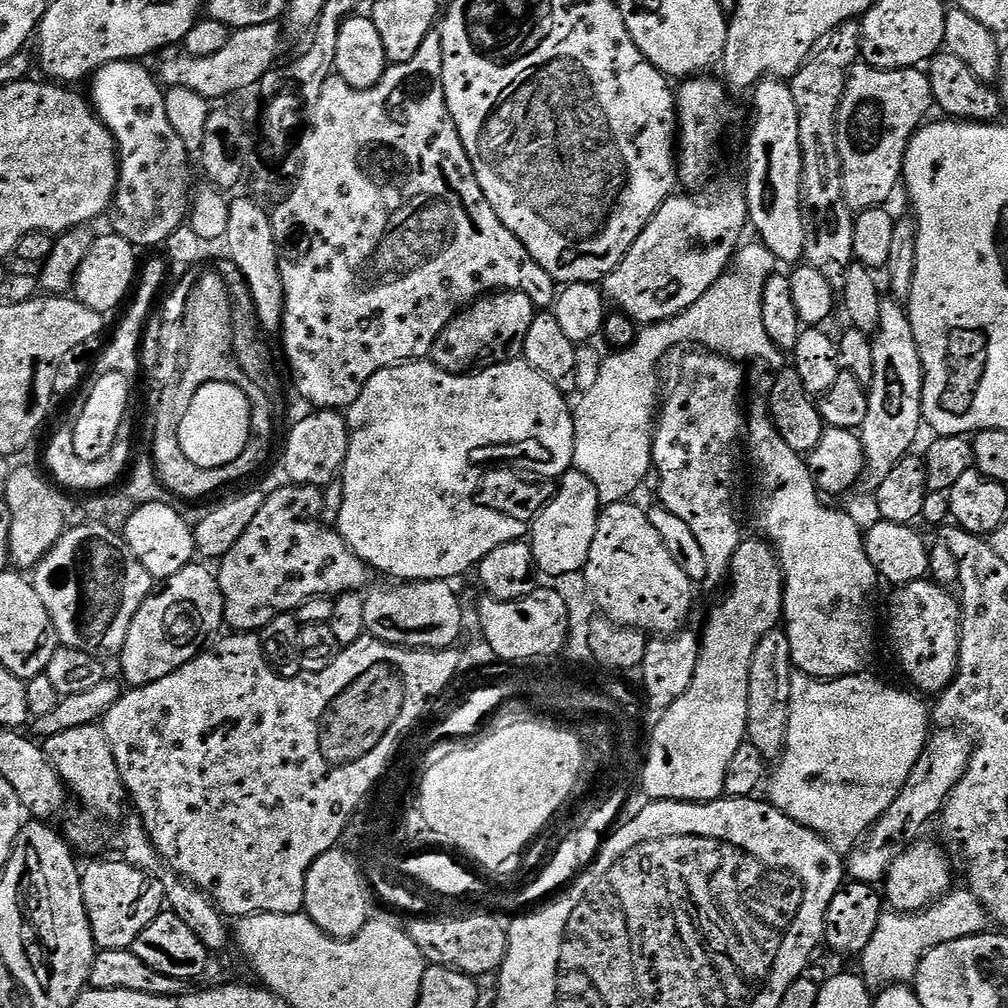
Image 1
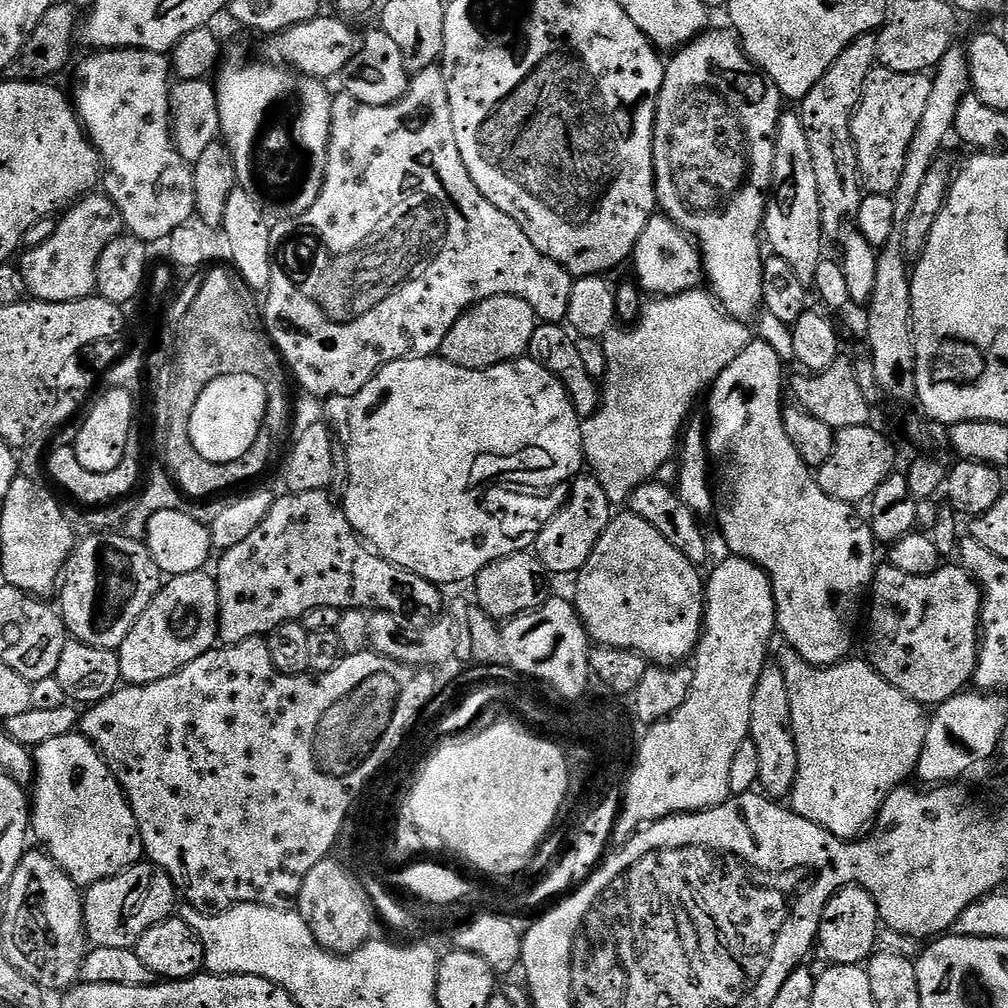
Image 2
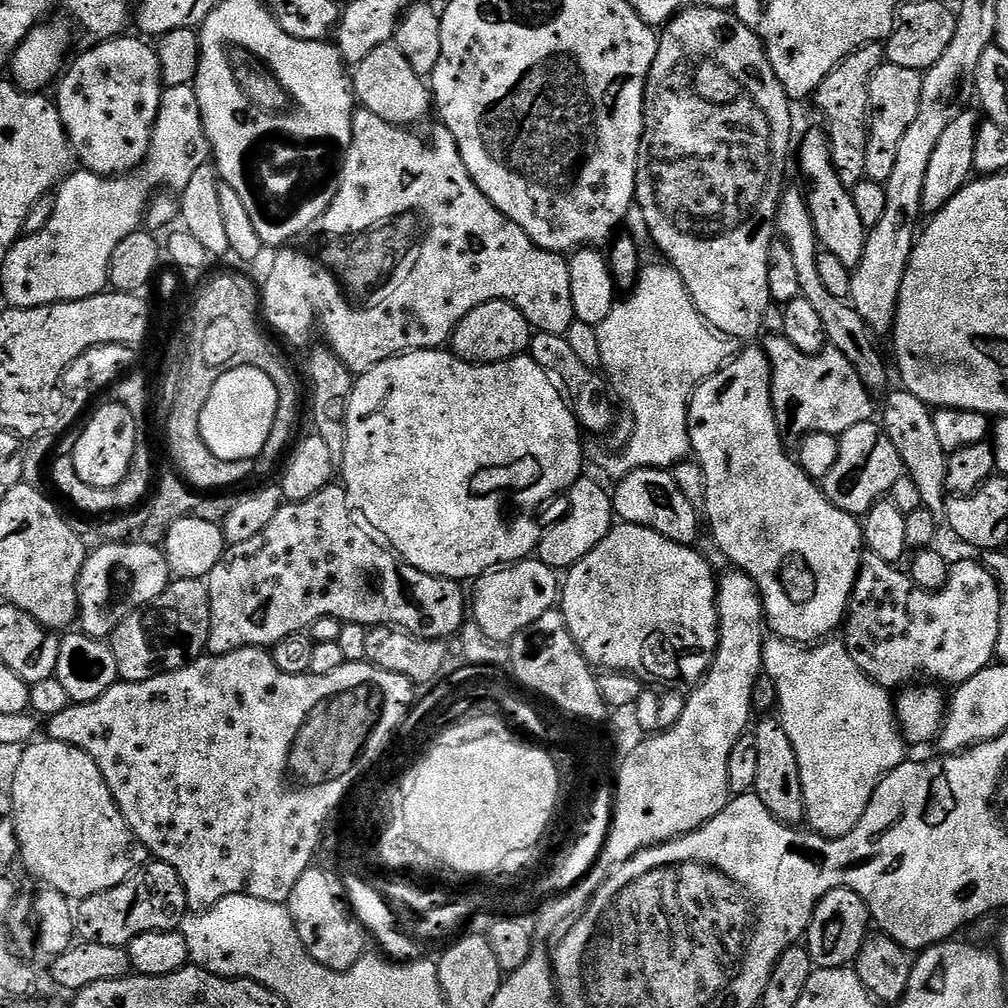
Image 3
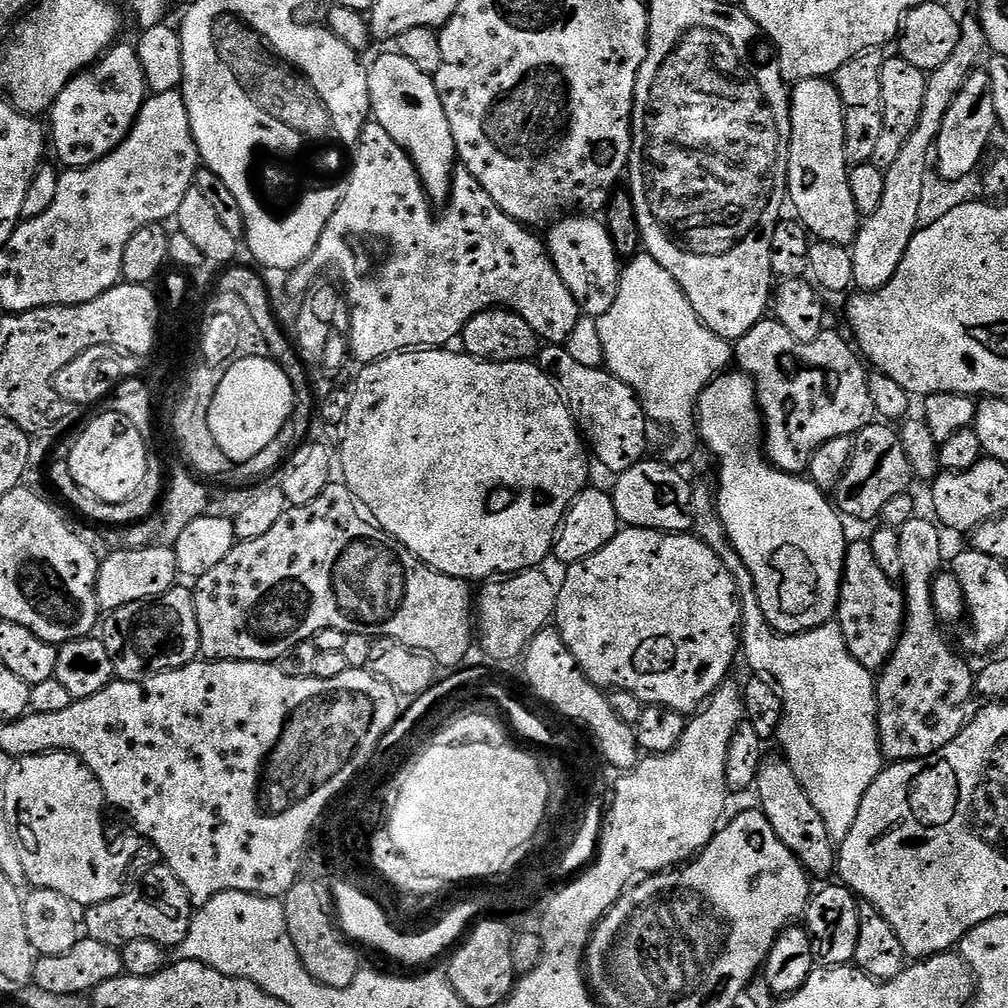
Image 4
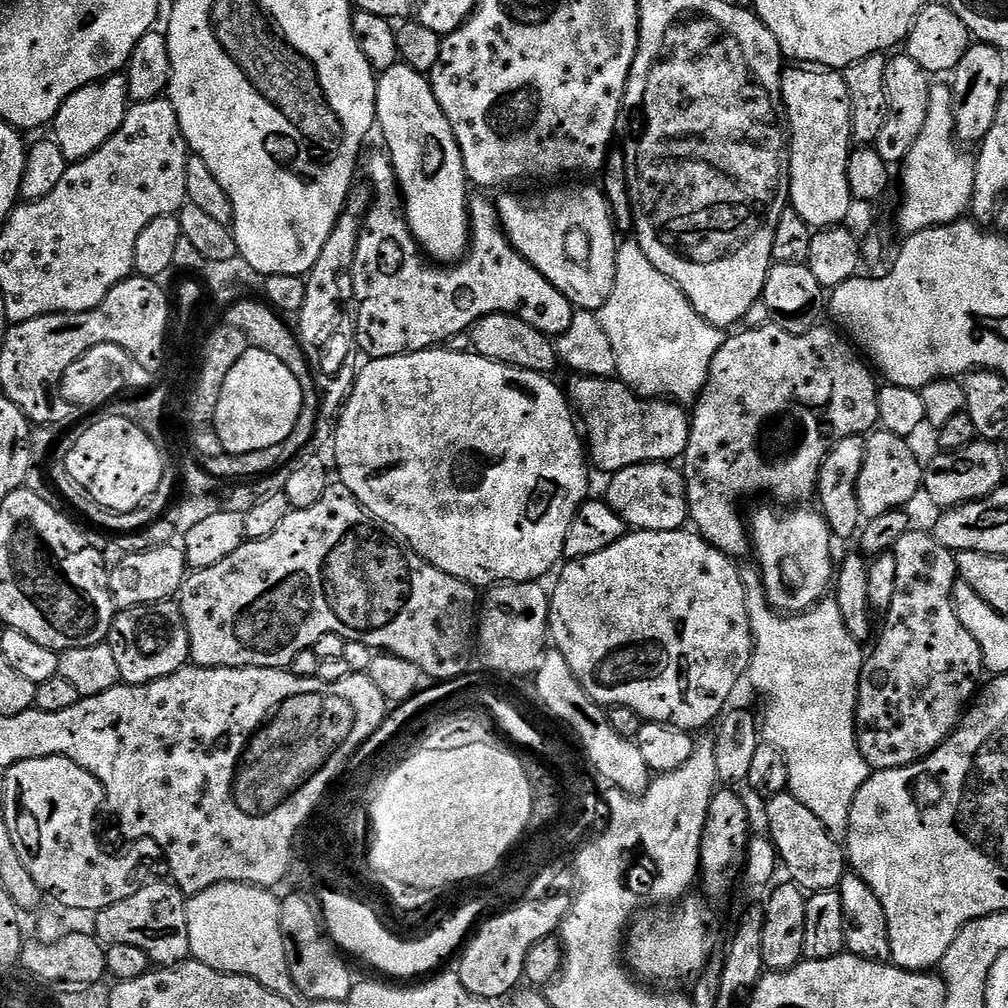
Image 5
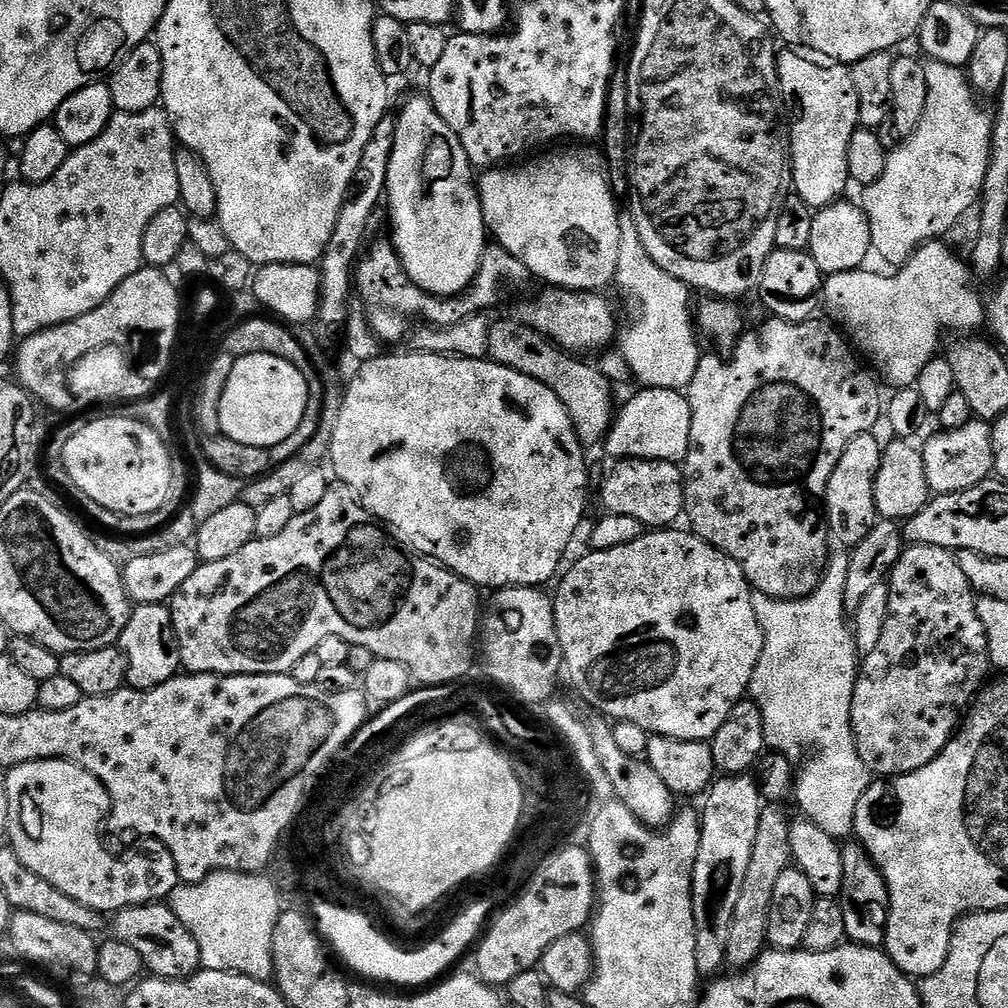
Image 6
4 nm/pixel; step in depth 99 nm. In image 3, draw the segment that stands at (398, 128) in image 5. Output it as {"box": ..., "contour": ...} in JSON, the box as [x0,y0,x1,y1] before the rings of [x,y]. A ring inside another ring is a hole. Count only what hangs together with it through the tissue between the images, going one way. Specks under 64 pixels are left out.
{"box":[350,44,434,126],"contour":[[[383,44],[361,64],[355,65],[350,79],[359,107],[365,112],[378,114],[378,118],[391,124],[416,126],[434,104],[429,85],[418,74],[414,74],[410,62],[406,62],[404,55],[392,44]]]}

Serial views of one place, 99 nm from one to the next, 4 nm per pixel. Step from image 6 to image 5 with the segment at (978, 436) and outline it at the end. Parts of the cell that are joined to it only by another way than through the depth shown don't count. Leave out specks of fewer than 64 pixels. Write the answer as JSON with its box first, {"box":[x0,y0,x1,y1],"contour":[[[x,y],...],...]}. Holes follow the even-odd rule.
{"box":[922,438,1005,510],"contour":[[[979,438],[972,443],[962,446],[953,452],[941,451],[940,456],[936,456],[932,461],[925,463],[922,468],[922,492],[926,497],[929,496],[934,503],[937,504],[937,509],[947,510],[956,508],[959,504],[966,502],[974,502],[986,498],[995,488],[1001,487],[1005,483],[1004,480],[1004,456],[999,452],[997,445],[991,440],[981,440]]]}

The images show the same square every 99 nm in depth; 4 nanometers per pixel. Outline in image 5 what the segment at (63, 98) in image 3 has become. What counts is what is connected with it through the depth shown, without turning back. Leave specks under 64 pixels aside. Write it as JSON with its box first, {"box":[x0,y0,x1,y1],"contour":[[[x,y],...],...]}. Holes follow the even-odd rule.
{"box":[54,74,129,162],"contour":[[[117,74],[107,76],[105,80],[95,80],[64,100],[54,121],[55,142],[58,146],[62,146],[62,154],[66,154],[70,162],[85,160],[120,129],[129,107],[128,81],[123,75]]]}

